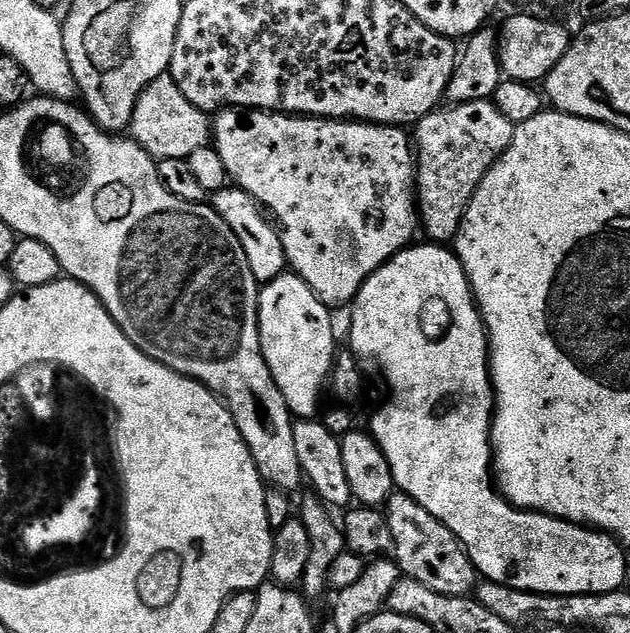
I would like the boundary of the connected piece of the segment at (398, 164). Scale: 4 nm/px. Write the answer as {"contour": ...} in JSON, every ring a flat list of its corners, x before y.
{"contour":[[223,109,213,116,212,145,220,153,220,161,224,161,227,176,273,216,280,228,289,270,307,283,318,294,318,300,331,309,342,307,345,303,346,306,353,304,367,277,415,242,414,230,419,230,420,227,420,212,416,206,416,151,412,146,411,136,409,139,402,131,405,130,401,126,389,123,364,123,356,119,316,119,313,115,300,116,249,109]]}

